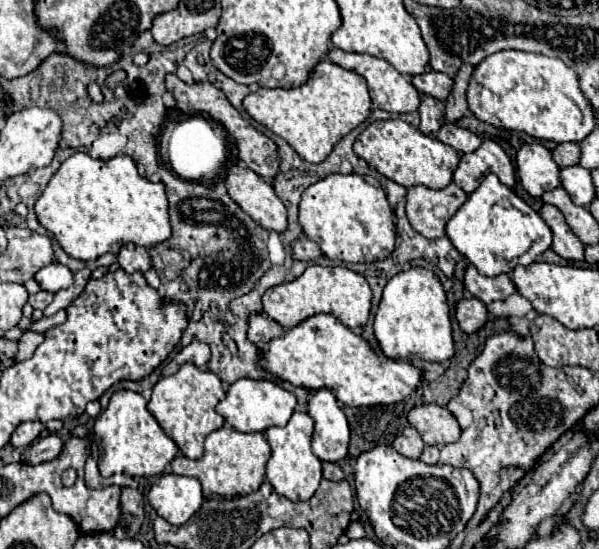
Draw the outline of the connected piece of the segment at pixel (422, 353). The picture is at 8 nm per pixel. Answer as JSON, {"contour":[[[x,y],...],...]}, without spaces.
{"contour":[[[411,268],[407,272],[399,272],[387,282],[373,326],[375,338],[379,340],[379,346],[387,358],[421,358],[431,362],[445,362],[455,354],[447,294],[439,278],[427,268]]]}

